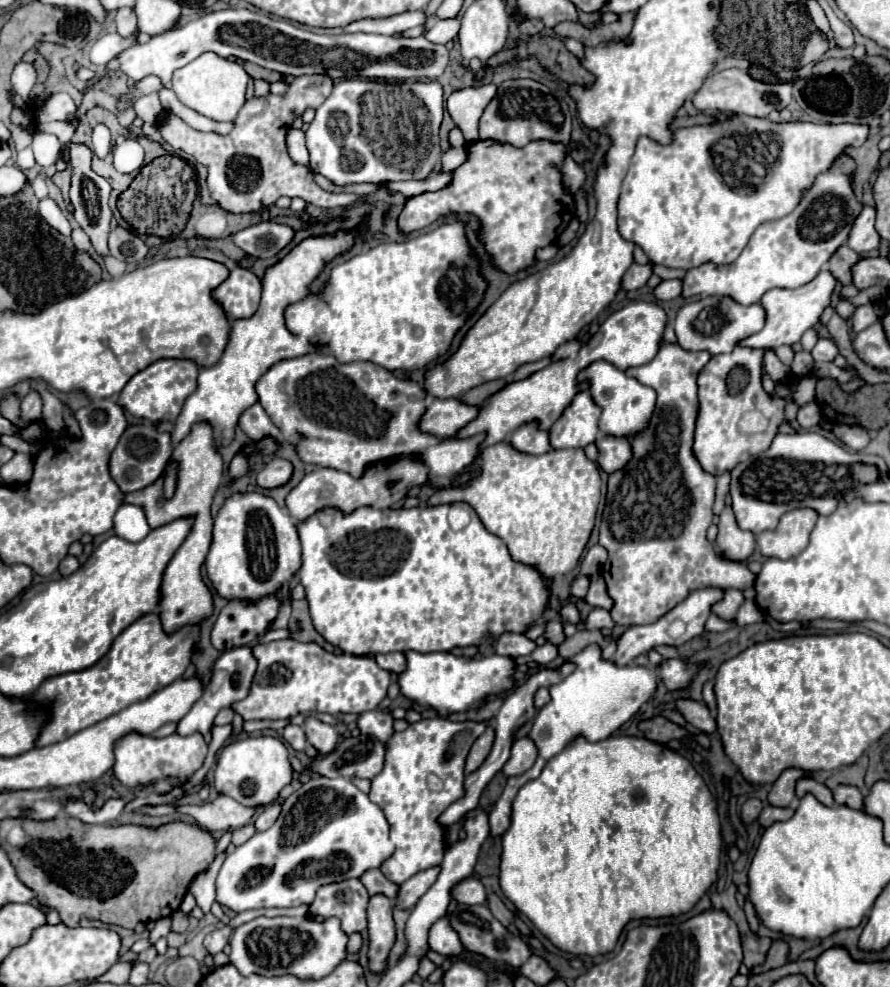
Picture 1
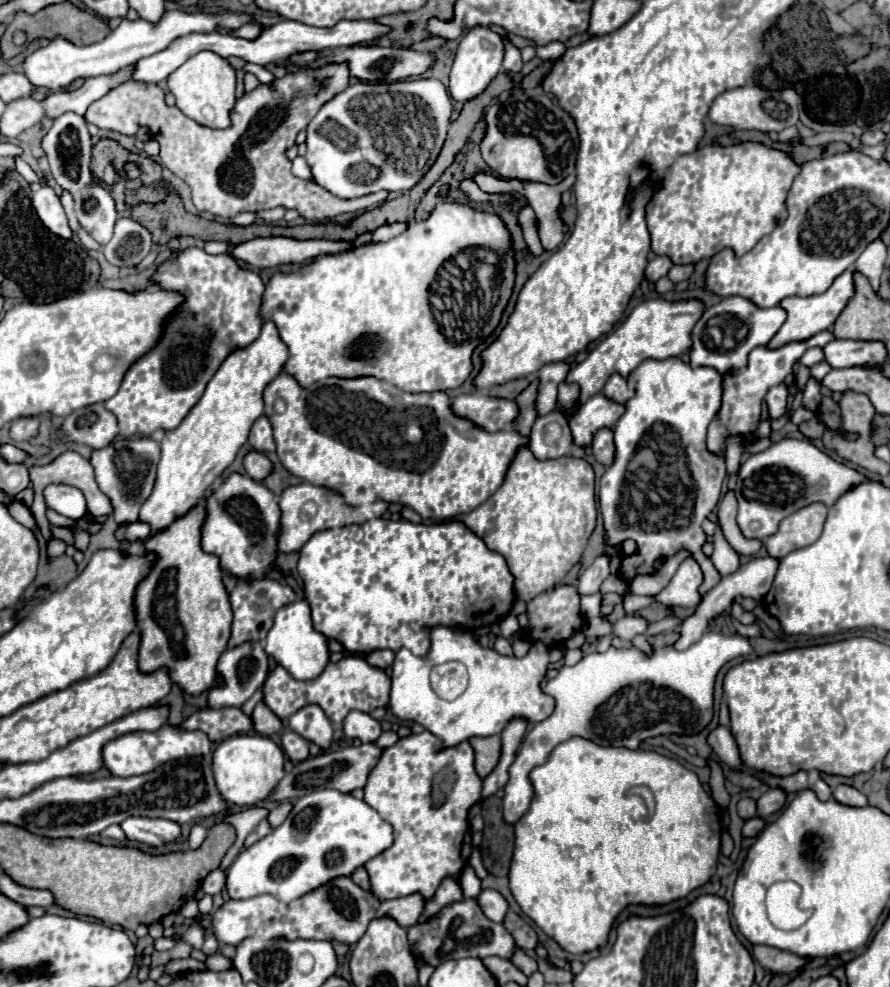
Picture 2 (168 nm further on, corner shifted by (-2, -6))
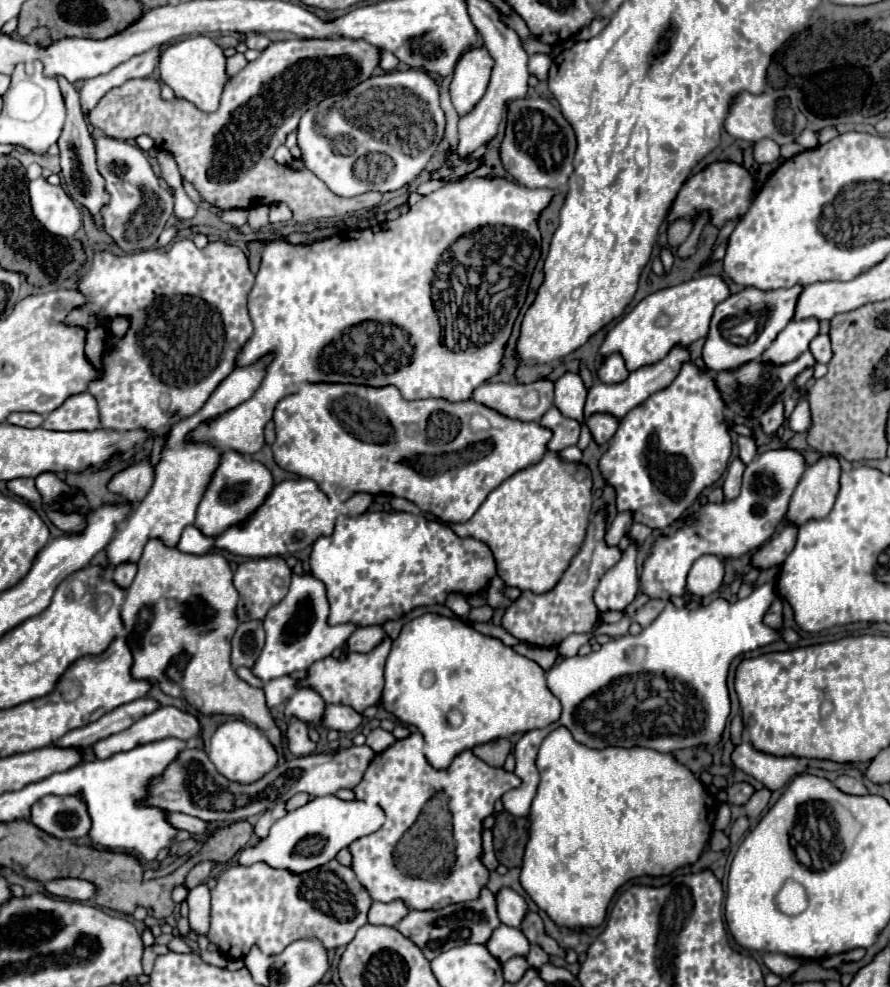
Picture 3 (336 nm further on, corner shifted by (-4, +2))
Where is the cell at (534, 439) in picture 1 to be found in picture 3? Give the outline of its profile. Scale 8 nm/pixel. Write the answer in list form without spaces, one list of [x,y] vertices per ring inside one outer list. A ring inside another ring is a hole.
[[[551,406],[545,412],[545,416],[541,418],[539,424],[553,432],[553,436],[551,436],[551,440],[547,444],[547,448],[553,450],[553,452],[559,452],[559,450],[563,450],[567,446],[573,446],[579,440],[579,430],[581,430],[579,422],[571,420],[571,418],[565,418],[555,406]]]

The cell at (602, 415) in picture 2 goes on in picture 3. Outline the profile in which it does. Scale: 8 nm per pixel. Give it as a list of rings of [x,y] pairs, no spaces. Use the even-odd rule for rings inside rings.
[[[677,346],[669,352],[669,356],[657,364],[651,364],[651,366],[645,366],[645,368],[639,368],[637,372],[631,372],[629,378],[621,384],[603,384],[603,382],[597,382],[589,388],[589,394],[587,394],[587,404],[585,404],[585,418],[593,416],[593,414],[611,414],[615,418],[623,418],[629,410],[633,410],[637,404],[645,402],[653,392],[669,386],[673,382],[673,378],[677,376],[679,372],[679,366],[689,360],[689,352],[687,348],[683,346]]]

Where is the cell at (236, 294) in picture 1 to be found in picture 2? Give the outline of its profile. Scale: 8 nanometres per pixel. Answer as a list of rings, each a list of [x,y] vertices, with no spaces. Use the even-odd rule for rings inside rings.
[[[185,248],[177,254],[175,260],[167,260],[159,264],[157,272],[151,276],[151,282],[159,284],[159,288],[163,290],[179,292],[185,300],[163,322],[163,334],[157,340],[157,344],[139,360],[135,360],[135,364],[131,364],[131,368],[127,370],[121,382],[119,392],[103,402],[103,406],[117,416],[119,436],[123,438],[151,436],[155,430],[177,428],[187,416],[187,412],[199,402],[199,398],[205,392],[207,382],[211,380],[211,376],[215,376],[221,362],[231,352],[249,346],[253,340],[259,338],[259,332],[261,332],[259,306],[261,306],[261,296],[263,296],[265,286],[259,274],[239,268],[235,258],[229,254],[211,256],[203,252],[201,248]]]

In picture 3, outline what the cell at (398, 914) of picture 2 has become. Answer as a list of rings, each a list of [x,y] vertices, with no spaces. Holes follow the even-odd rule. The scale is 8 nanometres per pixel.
[[[393,900],[393,902],[373,902],[369,910],[369,922],[371,924],[383,924],[383,926],[397,926],[407,914],[409,906],[403,900]]]

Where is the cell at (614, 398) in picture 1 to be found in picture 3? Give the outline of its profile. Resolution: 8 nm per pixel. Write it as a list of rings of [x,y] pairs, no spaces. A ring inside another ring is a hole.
[[[613,354],[603,364],[599,364],[597,376],[601,378],[601,382],[625,382],[629,376],[629,370],[625,368],[623,358],[619,354]]]

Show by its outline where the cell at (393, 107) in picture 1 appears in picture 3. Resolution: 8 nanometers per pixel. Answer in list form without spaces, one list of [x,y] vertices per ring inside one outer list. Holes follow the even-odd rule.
[[[425,70],[389,72],[371,76],[345,94],[329,96],[313,106],[297,128],[301,158],[305,166],[321,178],[337,196],[357,196],[363,192],[391,192],[407,186],[427,166],[445,136],[445,114],[439,106],[439,86]]]

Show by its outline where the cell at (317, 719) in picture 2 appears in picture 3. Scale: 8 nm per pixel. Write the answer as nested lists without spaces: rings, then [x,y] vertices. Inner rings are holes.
[[[297,688],[295,694],[285,704],[285,714],[297,718],[305,724],[321,724],[325,714],[325,700],[311,688]]]

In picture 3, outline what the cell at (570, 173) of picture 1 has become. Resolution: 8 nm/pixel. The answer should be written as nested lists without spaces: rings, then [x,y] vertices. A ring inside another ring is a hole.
[[[515,98],[507,104],[505,136],[499,146],[503,168],[527,188],[563,188],[573,172],[577,140],[561,110],[545,98]]]

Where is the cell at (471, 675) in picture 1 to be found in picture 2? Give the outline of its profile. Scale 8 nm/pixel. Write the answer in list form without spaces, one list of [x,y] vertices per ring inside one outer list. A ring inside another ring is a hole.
[[[433,626],[427,628],[431,646],[427,656],[413,656],[407,648],[395,652],[391,666],[391,694],[389,708],[399,720],[409,720],[421,724],[433,736],[439,738],[437,748],[453,748],[473,736],[493,736],[501,734],[503,728],[515,720],[523,718],[537,724],[551,716],[555,700],[541,690],[541,680],[545,678],[549,666],[549,648],[541,642],[531,644],[531,650],[523,658],[503,656],[493,648],[483,648],[465,628]],[[449,660],[463,662],[469,670],[469,688],[453,702],[441,700],[429,684],[429,672],[437,664]]]

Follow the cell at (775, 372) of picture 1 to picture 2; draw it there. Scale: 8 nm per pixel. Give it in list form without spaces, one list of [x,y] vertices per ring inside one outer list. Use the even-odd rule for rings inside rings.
[[[779,384],[779,386],[773,386],[767,396],[765,396],[765,402],[767,402],[767,412],[769,412],[769,418],[771,420],[777,420],[781,416],[787,414],[787,397],[789,391],[785,388],[785,384]]]

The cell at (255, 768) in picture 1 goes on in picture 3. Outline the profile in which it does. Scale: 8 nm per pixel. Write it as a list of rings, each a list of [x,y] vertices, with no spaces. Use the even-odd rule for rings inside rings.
[[[231,720],[231,722],[221,724],[215,730],[215,734],[211,738],[209,758],[213,760],[215,768],[227,780],[233,780],[237,784],[253,784],[253,782],[261,780],[279,762],[277,748],[271,744],[271,740],[265,736],[265,732],[261,732],[259,728],[255,728],[253,724],[249,724],[245,720]]]

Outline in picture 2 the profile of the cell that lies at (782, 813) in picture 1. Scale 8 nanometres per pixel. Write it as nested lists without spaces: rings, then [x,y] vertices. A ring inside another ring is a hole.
[[[755,816],[755,818],[749,818],[745,824],[743,824],[743,836],[745,838],[753,838],[753,834],[757,834],[759,830],[763,830],[763,826],[765,826],[765,822],[759,818],[759,816]]]

